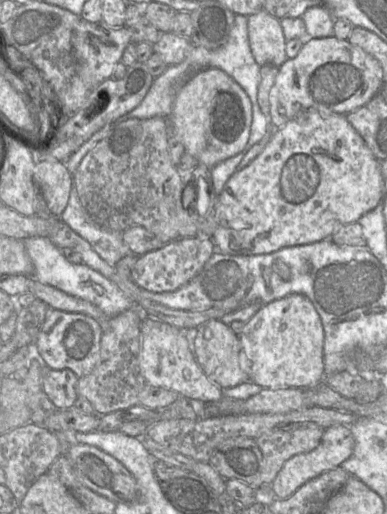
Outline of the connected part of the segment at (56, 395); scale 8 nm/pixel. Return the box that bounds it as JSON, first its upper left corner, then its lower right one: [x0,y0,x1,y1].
[42,366,78,409]

